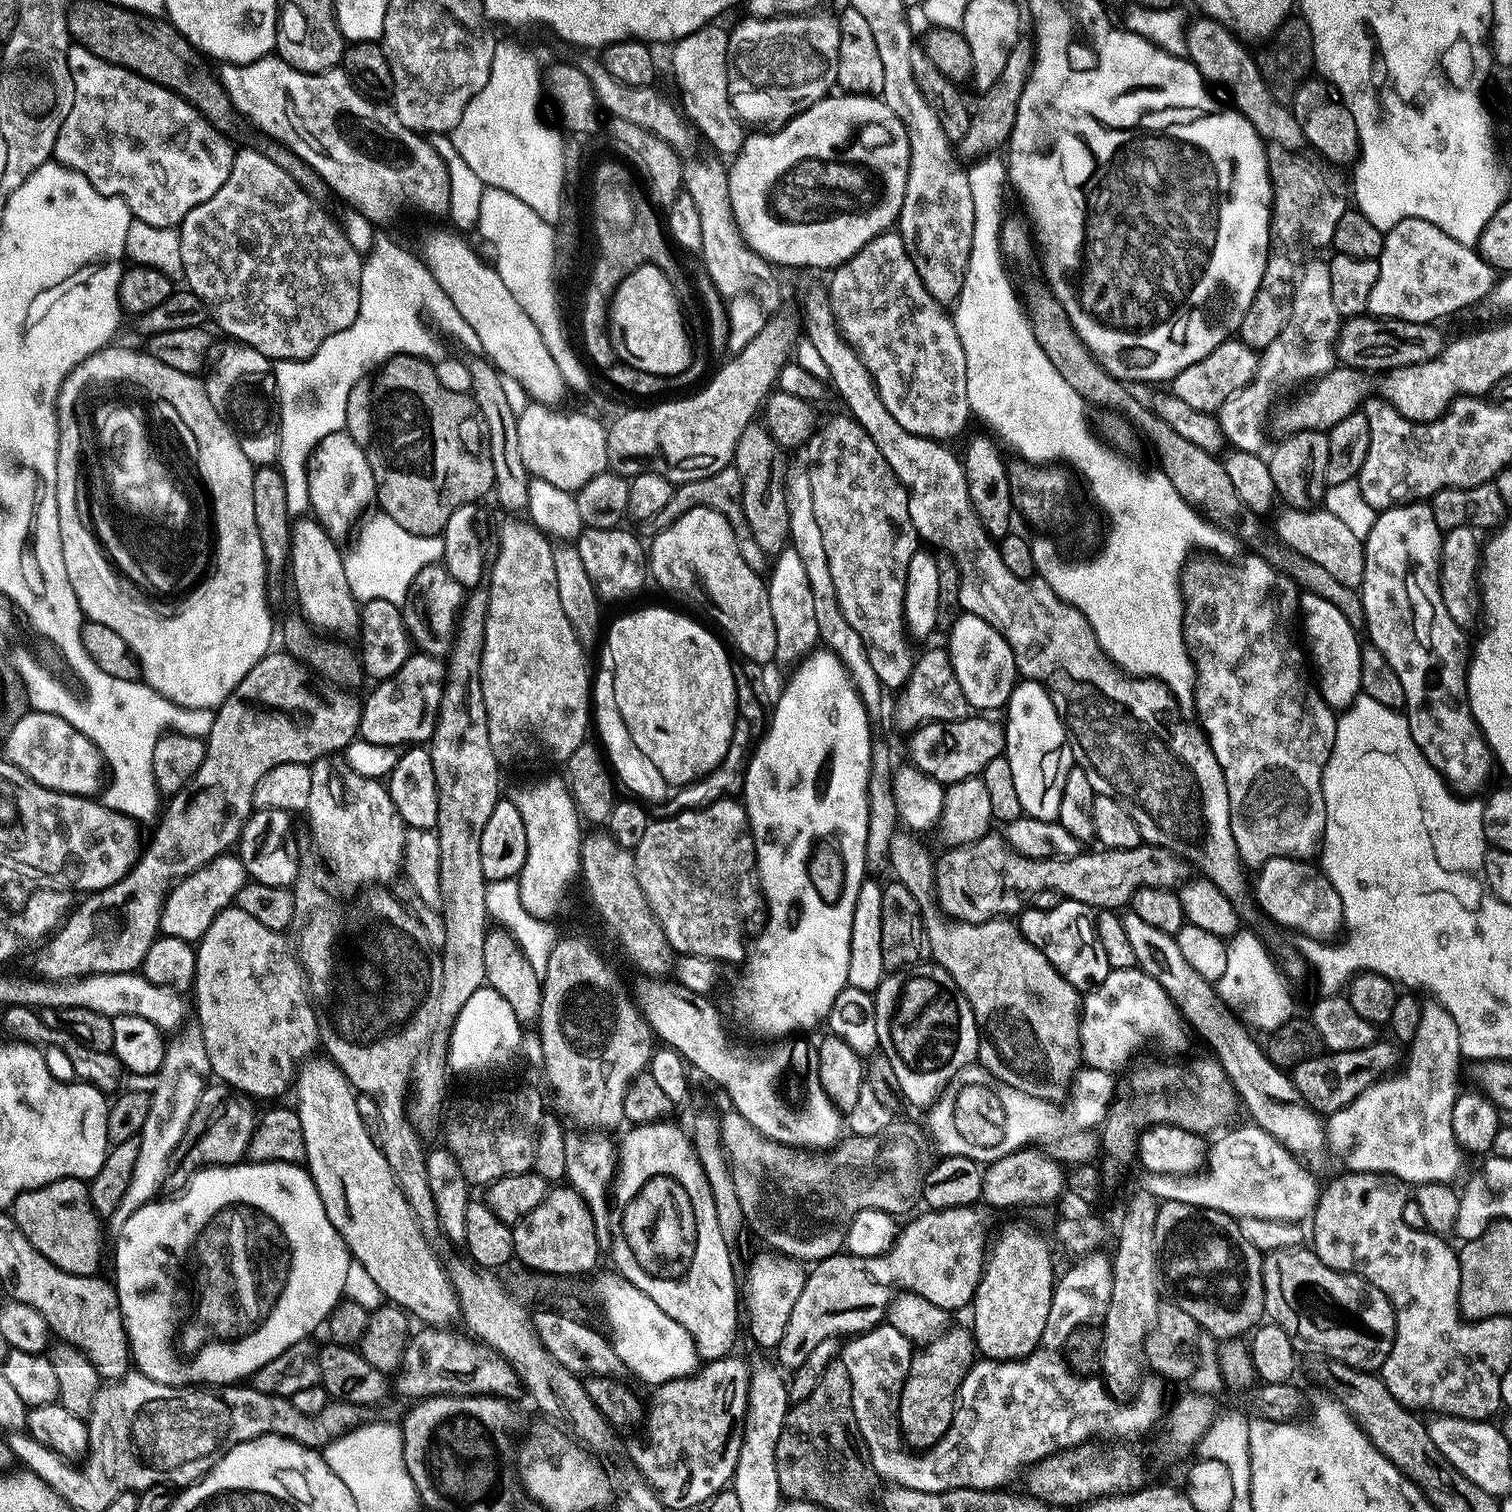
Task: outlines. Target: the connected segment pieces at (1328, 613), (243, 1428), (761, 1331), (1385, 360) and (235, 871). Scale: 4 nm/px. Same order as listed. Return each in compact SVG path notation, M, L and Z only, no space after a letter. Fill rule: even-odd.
M1303 591L1299 609L1302 615L1302 628L1303 631L1305 628L1308 640L1306 652L1310 657L1311 667L1318 677L1318 687L1322 698L1333 710L1346 709L1354 703L1357 696L1361 695L1362 654L1360 649L1362 644L1361 641L1358 642L1359 633L1351 626L1340 608L1336 608L1334 604L1316 594Z
M239 1383L226 1386L226 1402L232 1402L234 1422L230 1426L230 1434L236 1441L250 1442L259 1436L285 1436L287 1440L298 1442L307 1448L323 1449L331 1440L337 1440L348 1431L357 1429L362 1418L363 1409L356 1404L344 1401L329 1402L320 1413L308 1415L296 1410L287 1396L271 1396L254 1390L251 1386Z
M764 1250L750 1266L748 1274L748 1322L751 1336L762 1346L779 1347L790 1320L791 1311L805 1284L807 1273L803 1265L793 1257L783 1253Z
M1361 314L1359 316L1349 316L1340 325L1340 335L1336 338L1336 359L1345 368L1355 368L1357 370L1369 370L1368 368L1401 368L1410 366L1418 362L1426 362L1434 358L1444 349L1446 336L1439 332L1435 323L1415 324L1405 320L1394 320L1391 318L1381 318L1371 314Z
M234 854L220 856L181 881L177 881L169 891L160 913L161 933L189 942L199 941L217 914L235 901L238 890L245 882L244 867L240 858Z

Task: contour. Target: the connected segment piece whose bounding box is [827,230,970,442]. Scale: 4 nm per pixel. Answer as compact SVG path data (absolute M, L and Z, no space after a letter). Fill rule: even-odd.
M889 230L874 237L866 246L862 246L862 250L858 250L858 254L854 254L839 268L835 269L831 276L832 288L827 289L827 294L832 300L834 318L837 327L840 328L840 335L858 353L861 362L866 366L866 370L872 375L872 381L876 383L876 393L882 398L886 410L890 410L894 422L898 422L898 426L902 426L910 434L927 436L929 440L948 442L951 436L958 435L968 424L968 412L970 416L970 390L966 386L966 354L962 350L962 342L958 338L955 319L949 313L948 316L944 313L947 312L945 305L939 304L926 290L922 278L918 278L918 270L902 242L899 231Z

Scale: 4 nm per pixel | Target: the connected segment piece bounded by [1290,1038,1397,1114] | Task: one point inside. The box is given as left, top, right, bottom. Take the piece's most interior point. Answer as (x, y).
(1327, 1082)

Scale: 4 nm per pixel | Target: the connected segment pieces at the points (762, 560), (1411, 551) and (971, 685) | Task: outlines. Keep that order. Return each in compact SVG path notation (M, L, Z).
M735 466L723 468L718 470L718 474L710 474L710 478L698 478L694 482L686 482L673 487L670 502L666 502L666 506L662 506L662 510L658 510L658 514L654 514L654 518L650 521L651 527L659 530L670 526L679 516L686 514L686 510L697 506L713 508L726 518L726 522L730 522L730 526L734 530L734 538L738 542L738 550L742 550L742 558L746 558L746 566L750 566L750 570L755 572L767 573L770 568L770 556L769 553L762 550L762 546L758 546L758 542L750 534L750 526L746 522L742 502L743 493L744 481L740 479L740 471Z
M1409 502L1406 504L1398 504L1394 508L1383 509L1377 515L1374 526L1370 526L1370 534L1363 537L1364 556L1365 556L1365 574L1364 580L1359 586L1361 601L1364 603L1364 623L1366 631L1370 639L1371 647L1382 650L1382 654L1386 658L1386 662L1390 662L1390 667L1394 670L1394 674L1398 674L1398 682L1402 682L1402 690L1404 691L1404 708L1410 726L1410 734L1414 738L1414 742L1418 742L1418 746L1422 750L1422 754L1426 754L1426 758L1430 762L1430 766L1434 766L1445 781L1457 793L1460 794L1476 794L1480 787L1488 780L1488 775L1494 768L1494 755L1492 749L1488 747L1487 741L1484 740L1484 734L1481 732L1479 725L1476 724L1475 717L1472 716L1472 710L1468 705L1468 662L1470 659L1470 640L1464 637L1465 629L1460 626L1454 618L1450 618L1450 610L1446 610L1446 602L1442 598L1442 590L1440 589L1440 562L1442 559L1442 533L1440 527L1434 523L1434 514L1432 513L1432 505L1428 502Z
M969 612L960 614L952 624L946 651L949 660L952 661L954 674L958 678L958 686L962 686L962 694L966 694L973 709L1003 709L1007 705L1012 689L1018 683L1016 663L1006 638L1002 638L1002 634L998 634L998 630L990 626L990 622Z

